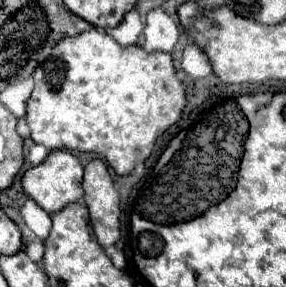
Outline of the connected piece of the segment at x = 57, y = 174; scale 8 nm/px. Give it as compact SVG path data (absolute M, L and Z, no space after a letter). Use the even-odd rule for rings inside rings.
M50 151L48 157L40 163L30 167L22 175L22 187L24 193L34 199L42 209L48 213L60 211L66 203L74 203L82 199L82 165L78 157L74 157L70 151Z

